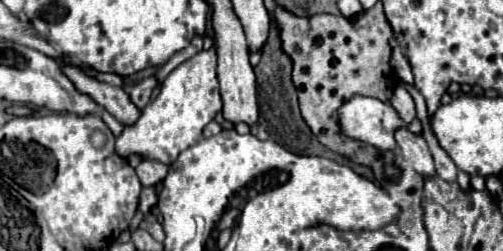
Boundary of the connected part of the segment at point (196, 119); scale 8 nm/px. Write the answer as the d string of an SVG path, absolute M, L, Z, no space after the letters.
M216 46L198 52L182 62L162 82L160 94L142 110L138 124L126 126L122 136L116 138L116 152L122 158L140 154L146 160L158 160L170 166L178 154L202 138L204 126L222 112L222 96L216 76Z

